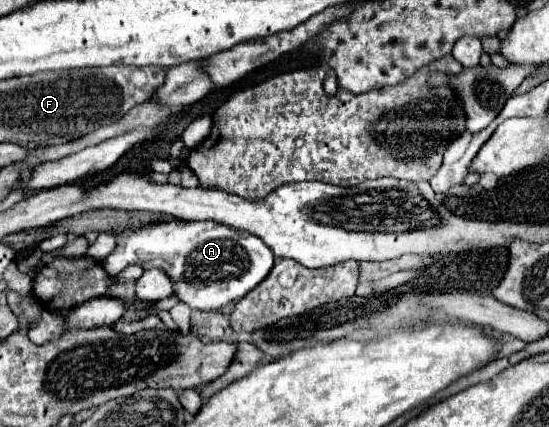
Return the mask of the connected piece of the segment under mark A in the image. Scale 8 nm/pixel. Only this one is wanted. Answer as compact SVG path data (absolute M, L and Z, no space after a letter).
M157 222L143 230L123 230L115 238L115 250L103 260L107 274L119 276L127 266L161 268L173 280L175 296L195 310L219 310L229 302L239 302L269 274L275 260L261 238L217 222Z

